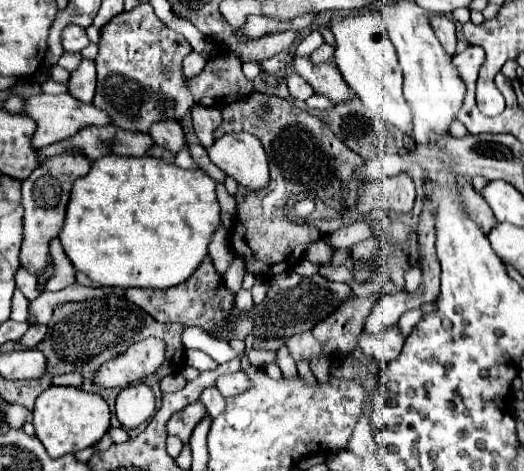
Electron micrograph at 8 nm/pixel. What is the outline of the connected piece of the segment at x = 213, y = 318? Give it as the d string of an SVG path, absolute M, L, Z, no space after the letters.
M205 257L201 267L185 283L171 289L127 289L125 297L147 311L159 323L181 323L189 327L201 327L211 335L219 335L221 327L235 311L235 295L219 283L223 281L215 273L211 257Z

